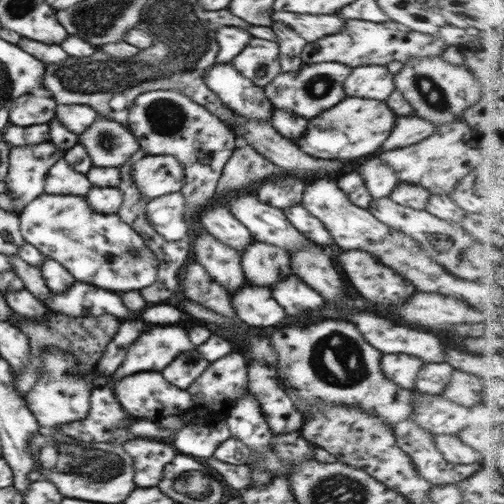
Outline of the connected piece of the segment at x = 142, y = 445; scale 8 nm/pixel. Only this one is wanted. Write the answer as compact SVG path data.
M144 438L128 440L122 447L132 456L132 463L136 464L134 483L140 488L157 487L162 480L164 466L176 456L172 446Z

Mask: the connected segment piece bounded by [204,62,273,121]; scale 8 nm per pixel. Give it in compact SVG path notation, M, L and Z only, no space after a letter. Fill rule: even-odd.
M215 62L204 73L204 80L230 110L248 119L271 121L273 105L266 98L263 87L243 77L231 62Z

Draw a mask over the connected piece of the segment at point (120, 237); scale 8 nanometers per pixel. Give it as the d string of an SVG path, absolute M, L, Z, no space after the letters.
M42 193L32 200L18 216L23 239L36 247L45 257L56 260L68 269L76 281L120 294L130 292L130 290L142 290L146 286L152 286L157 280L158 259L144 242L143 236L136 233L117 214L95 212L83 196Z

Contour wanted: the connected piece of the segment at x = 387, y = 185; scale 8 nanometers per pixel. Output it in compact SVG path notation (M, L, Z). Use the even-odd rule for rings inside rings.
M372 158L357 168L360 176L364 176L365 186L374 199L388 197L400 182L396 172L380 158Z

